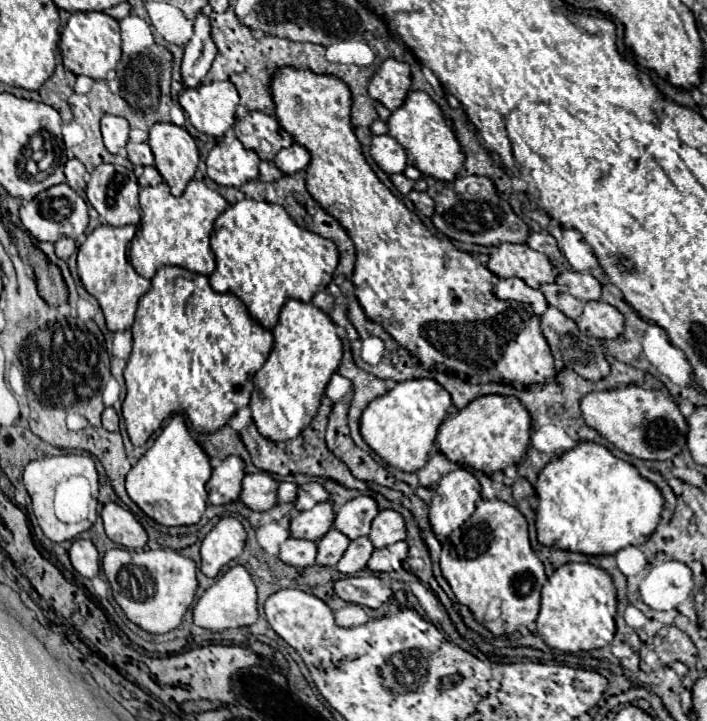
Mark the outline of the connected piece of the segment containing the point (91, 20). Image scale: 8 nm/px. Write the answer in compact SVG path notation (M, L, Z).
M73 12L65 30L61 32L61 58L63 66L73 74L85 74L89 78L101 80L113 70L121 58L121 34L119 22L105 12Z

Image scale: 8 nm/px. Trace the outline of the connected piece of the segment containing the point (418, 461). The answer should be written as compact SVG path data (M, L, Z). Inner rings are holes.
M431 378L403 380L395 388L377 396L361 416L363 440L389 464L403 472L415 472L427 462L429 450L435 444L439 424L449 416L449 392Z

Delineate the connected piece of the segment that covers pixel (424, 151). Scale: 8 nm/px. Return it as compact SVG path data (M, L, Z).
M409 92L403 106L391 112L391 118L387 120L389 136L393 136L407 154L407 164L421 170L425 176L433 176L437 180L453 180L457 170L461 168L465 154L461 152L461 146L449 128L447 120L441 114L441 108L425 94L425 92Z

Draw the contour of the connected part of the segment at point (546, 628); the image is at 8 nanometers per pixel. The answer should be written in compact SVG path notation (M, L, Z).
M567 562L563 566L559 566L553 572L553 576L547 580L547 584L541 589L540 602L537 634L541 634L543 642L549 648L555 648L561 652L579 652L579 650L603 648L613 640L613 634L615 634L613 616L617 612L617 590L615 590L613 578L607 574L607 570L593 566L589 562Z

